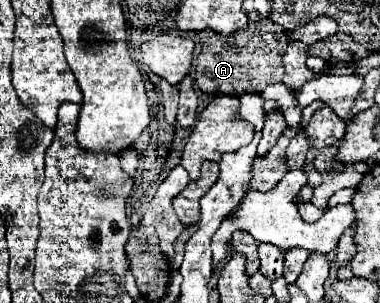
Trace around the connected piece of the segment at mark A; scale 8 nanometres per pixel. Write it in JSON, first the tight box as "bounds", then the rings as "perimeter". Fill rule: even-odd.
{"bounds":[195,16,337,96],"perimeter":[[[319,16],[313,22],[299,26],[291,32],[285,32],[283,27],[273,23],[270,19],[248,24],[230,36],[219,36],[217,32],[209,28],[199,32],[201,52],[195,62],[195,82],[203,92],[231,94],[231,96],[241,96],[247,92],[263,92],[269,84],[279,84],[283,78],[281,58],[283,58],[289,38],[299,40],[303,44],[315,44],[337,32],[337,22],[327,16]]]}

